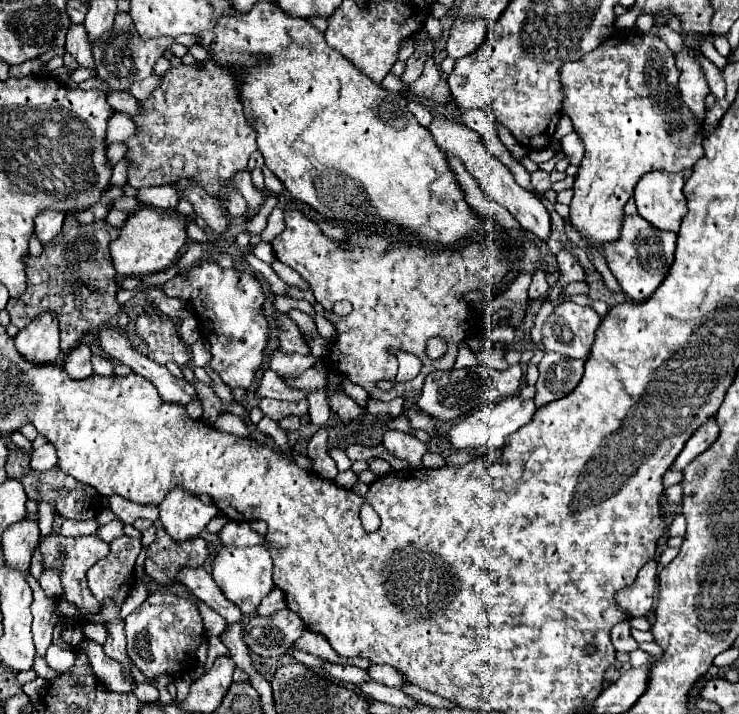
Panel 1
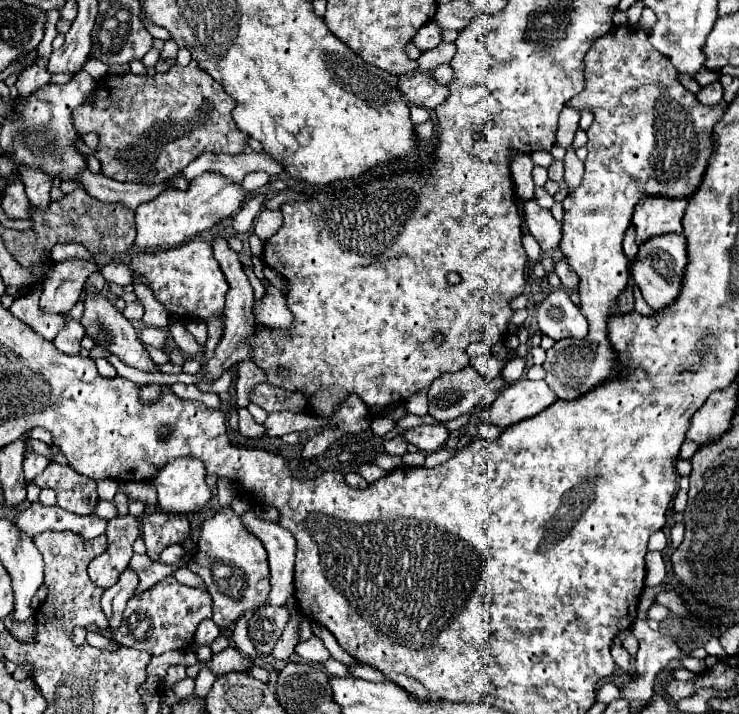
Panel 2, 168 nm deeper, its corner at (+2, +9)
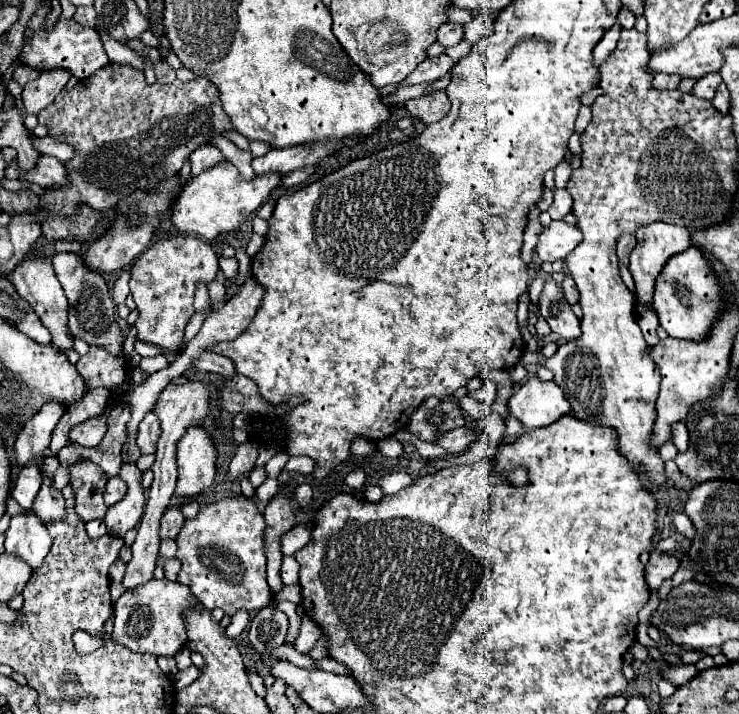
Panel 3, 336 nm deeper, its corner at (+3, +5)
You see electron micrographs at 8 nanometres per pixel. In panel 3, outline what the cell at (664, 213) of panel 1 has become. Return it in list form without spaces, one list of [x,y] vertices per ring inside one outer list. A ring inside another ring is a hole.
[[[665,221],[647,223],[647,225],[641,225],[641,227],[635,231],[637,245],[635,245],[635,249],[631,251],[631,257],[629,257],[629,271],[631,271],[633,279],[635,279],[637,299],[639,299],[639,301],[651,305],[655,275],[659,275],[663,263],[665,263],[671,255],[681,253],[681,251],[685,251],[685,249],[691,245],[691,237],[689,237],[689,235],[691,235],[691,233],[687,231],[687,227],[683,227],[683,225],[671,225],[671,223],[665,223]]]

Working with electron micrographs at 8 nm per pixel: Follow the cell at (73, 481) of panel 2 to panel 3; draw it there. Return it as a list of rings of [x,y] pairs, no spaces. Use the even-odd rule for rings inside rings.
[[[91,461],[77,463],[69,469],[69,485],[75,493],[75,513],[87,523],[103,519],[107,505],[103,503],[103,487],[107,475]]]

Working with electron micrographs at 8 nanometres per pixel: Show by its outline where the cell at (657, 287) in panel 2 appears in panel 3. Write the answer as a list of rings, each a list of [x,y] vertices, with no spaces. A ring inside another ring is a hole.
[[[689,245],[689,249],[673,255],[657,275],[653,309],[659,317],[659,325],[671,337],[699,339],[707,333],[707,327],[711,327],[711,319],[719,315],[719,295],[721,287],[711,265],[695,245]]]

